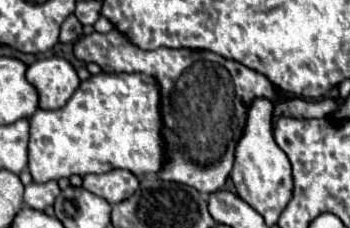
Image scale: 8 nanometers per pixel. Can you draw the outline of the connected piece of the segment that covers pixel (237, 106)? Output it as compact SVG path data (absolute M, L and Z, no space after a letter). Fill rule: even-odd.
M116 28L108 34L92 32L90 36L82 36L74 44L74 54L82 62L96 62L102 72L142 72L158 80L162 100L170 100L170 110L162 110L162 136L168 146L168 162L158 176L188 184L202 194L224 186L232 170L234 146L242 134L248 104L258 96L276 100L272 82L236 60L226 60L208 50L142 50ZM204 102L210 102L210 106L204 106Z

